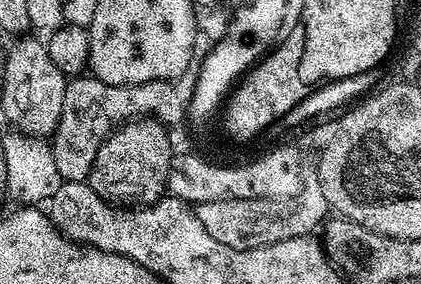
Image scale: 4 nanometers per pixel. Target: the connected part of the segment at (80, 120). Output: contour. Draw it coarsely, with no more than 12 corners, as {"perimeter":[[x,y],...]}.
{"perimeter":[[168,80],[67,83],[52,137],[63,181],[85,181],[96,150],[135,118],[184,120]]}

